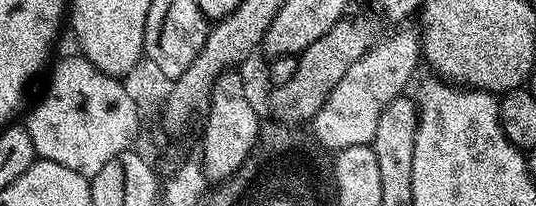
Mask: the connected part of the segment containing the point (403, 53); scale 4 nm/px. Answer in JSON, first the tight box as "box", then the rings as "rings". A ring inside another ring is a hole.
{"box":[309,27,421,153],"rings":[[[403,27],[392,33],[388,39],[380,38],[353,65],[349,65],[345,77],[337,81],[337,89],[329,93],[325,105],[309,121],[309,128],[315,139],[328,152],[338,153],[353,145],[374,144],[377,121],[389,101],[408,90],[407,82],[421,66],[421,35],[418,30]]]}

